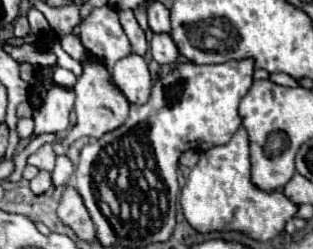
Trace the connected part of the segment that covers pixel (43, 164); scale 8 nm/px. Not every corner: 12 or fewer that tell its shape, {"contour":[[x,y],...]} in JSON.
{"contour":[[50,144],[40,146],[28,164],[38,170],[54,168],[54,152]]}

